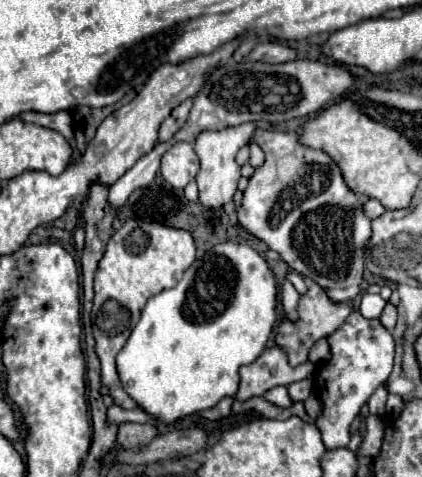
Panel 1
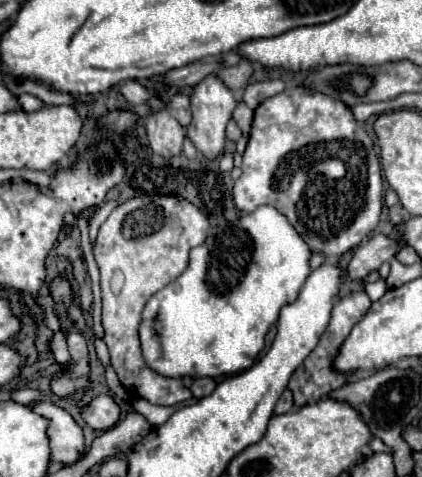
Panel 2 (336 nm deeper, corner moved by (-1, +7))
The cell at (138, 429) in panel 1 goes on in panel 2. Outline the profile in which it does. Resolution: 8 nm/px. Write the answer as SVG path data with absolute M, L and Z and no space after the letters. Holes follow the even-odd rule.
M98 395L88 405L84 405L80 409L80 413L82 413L82 419L92 429L106 431L106 429L110 429L118 421L120 407L118 407L118 403L110 395Z

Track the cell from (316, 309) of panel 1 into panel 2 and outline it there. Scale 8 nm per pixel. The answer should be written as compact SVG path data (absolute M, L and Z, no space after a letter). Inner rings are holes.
M382 233L372 235L368 241L364 241L356 249L356 253L354 253L354 257L352 257L352 261L350 261L346 271L348 271L348 275L352 279L362 279L370 271L378 271L378 267L384 261L390 261L396 255L396 251L398 251L396 239L386 237Z

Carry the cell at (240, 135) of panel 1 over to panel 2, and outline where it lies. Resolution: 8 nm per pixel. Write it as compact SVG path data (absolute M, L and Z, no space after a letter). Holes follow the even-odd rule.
M210 73L204 77L190 93L190 109L192 109L192 123L188 125L188 137L196 145L196 149L206 157L218 157L224 151L226 141L226 123L232 117L232 111L236 107L236 99L232 91L218 79L216 73Z

